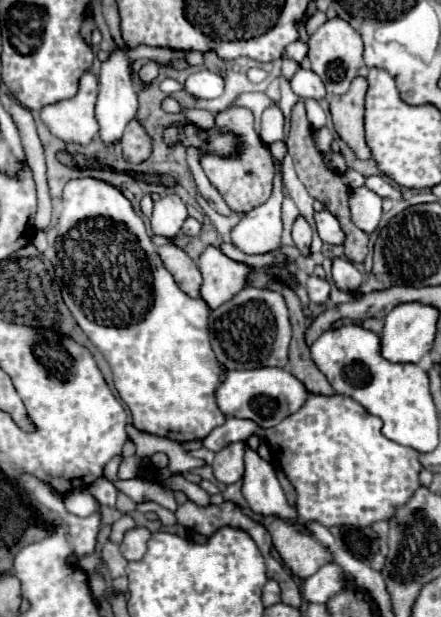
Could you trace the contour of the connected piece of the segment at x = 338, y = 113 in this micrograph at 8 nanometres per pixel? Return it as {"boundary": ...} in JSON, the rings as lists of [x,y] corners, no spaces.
{"boundary":[[[356,77],[352,87],[344,95],[330,97],[330,113],[338,135],[354,149],[360,159],[370,159],[372,149],[364,135],[364,97],[368,91],[368,79]]]}

